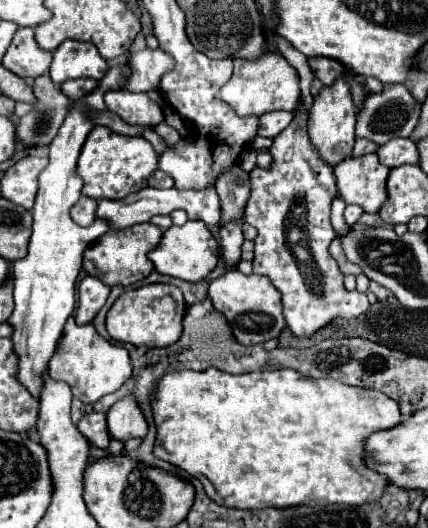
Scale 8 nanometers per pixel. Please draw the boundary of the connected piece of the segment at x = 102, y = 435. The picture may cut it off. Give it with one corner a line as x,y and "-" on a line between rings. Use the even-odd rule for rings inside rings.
90,413
84,415
78,423
78,431
96,447
108,447
110,443
110,433
106,425
106,415
104,413

